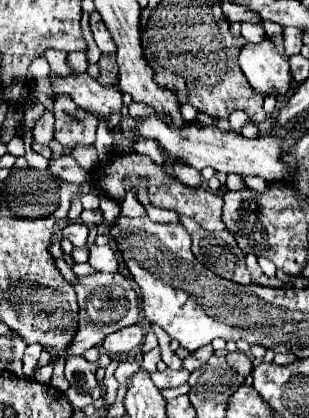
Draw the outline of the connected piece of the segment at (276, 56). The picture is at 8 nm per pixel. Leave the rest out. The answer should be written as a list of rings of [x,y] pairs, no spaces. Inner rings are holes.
[[[269,40],[261,44],[247,44],[239,54],[239,66],[255,92],[277,98],[289,94],[293,80],[289,62]]]

